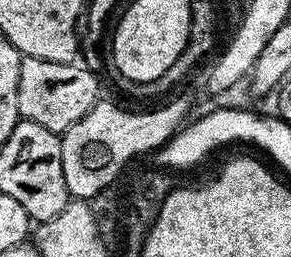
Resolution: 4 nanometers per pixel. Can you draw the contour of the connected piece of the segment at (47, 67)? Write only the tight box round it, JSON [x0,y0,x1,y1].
[17,57,101,133]

